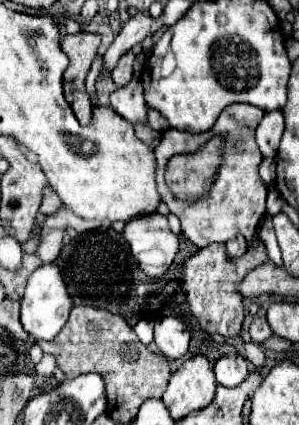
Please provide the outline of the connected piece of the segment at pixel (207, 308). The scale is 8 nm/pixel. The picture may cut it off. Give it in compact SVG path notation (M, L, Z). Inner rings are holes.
M251 241L245 255L239 259L227 257L223 243L211 243L209 247L199 249L195 255L191 255L183 267L181 267L181 289L185 295L185 301L191 309L191 315L199 321L201 329L209 335L221 335L221 337L241 337L243 333L243 319L245 319L245 305L243 295L239 293L241 279L253 271L255 267L263 265L267 261L267 249L261 241Z

